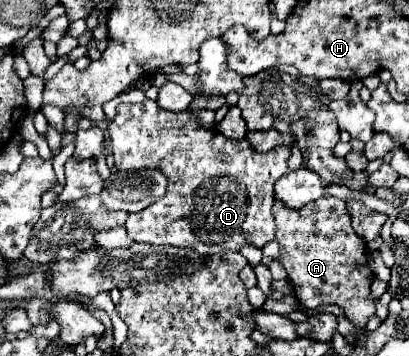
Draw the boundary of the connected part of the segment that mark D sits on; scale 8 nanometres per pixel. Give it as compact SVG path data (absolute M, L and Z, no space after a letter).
M157 101L145 103L121 103L117 105L117 115L109 123L113 159L117 171L129 171L131 167L157 169L167 177L167 193L163 199L145 207L139 213L129 213L125 221L127 235L133 241L143 241L151 245L171 245L171 247L189 247L199 255L239 251L243 245L263 247L275 239L275 221L271 207L275 203L273 185L279 177L287 175L289 149L275 147L267 153L255 151L247 139L235 141L219 133L217 129L203 129L195 123L189 111L171 113L159 109Z

